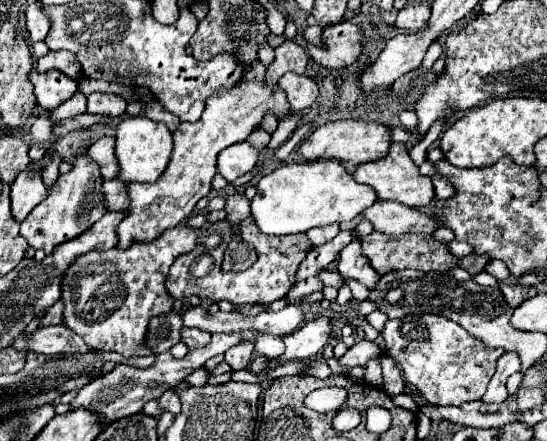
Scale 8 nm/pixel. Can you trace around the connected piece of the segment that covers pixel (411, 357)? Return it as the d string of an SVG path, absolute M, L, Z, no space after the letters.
M407 314L399 320L387 320L383 328L385 350L401 366L403 376L423 394L429 404L437 406L461 406L463 402L477 400L485 394L491 376L495 374L497 358L503 354L503 348L489 348L481 340L473 338L457 322L439 316L439 314Z

